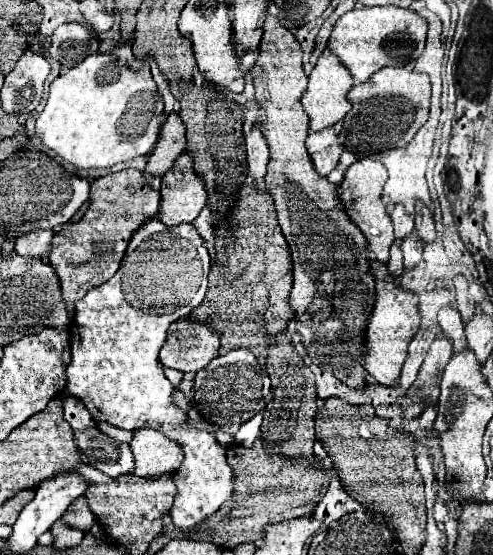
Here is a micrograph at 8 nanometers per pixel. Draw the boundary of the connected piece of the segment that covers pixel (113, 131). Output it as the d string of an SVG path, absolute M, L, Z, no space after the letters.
M97 53L67 69L51 83L47 105L37 117L37 133L59 157L73 163L77 169L95 169L113 167L115 163L151 153L159 139L163 121L163 97L157 91L149 65L145 63L141 69L131 69L127 65L119 65L119 61L109 53Z

